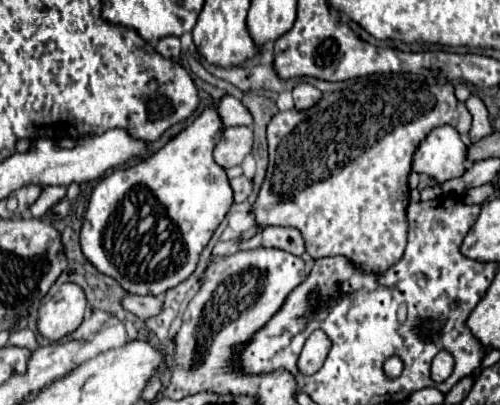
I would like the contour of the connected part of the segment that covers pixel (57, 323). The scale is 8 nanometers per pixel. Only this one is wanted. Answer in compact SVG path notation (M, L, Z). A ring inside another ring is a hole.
M71 282L61 285L39 308L39 332L47 340L61 340L63 336L69 336L83 322L86 304L86 296L80 286Z

